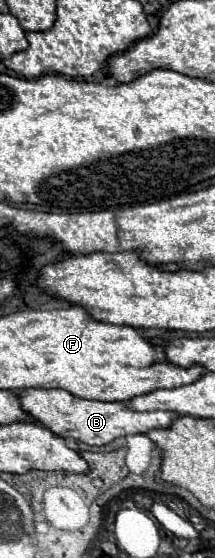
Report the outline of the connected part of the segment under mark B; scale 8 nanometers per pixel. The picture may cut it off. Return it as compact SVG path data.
M37 388L37 390L23 390L21 402L25 402L25 410L33 414L37 422L47 426L51 432L55 432L61 438L75 438L79 442L101 446L107 444L119 436L131 436L131 434L145 434L153 428L171 428L171 424L179 418L179 412L135 412L125 402L101 402L101 400L85 400L77 398L67 390L61 388Z

